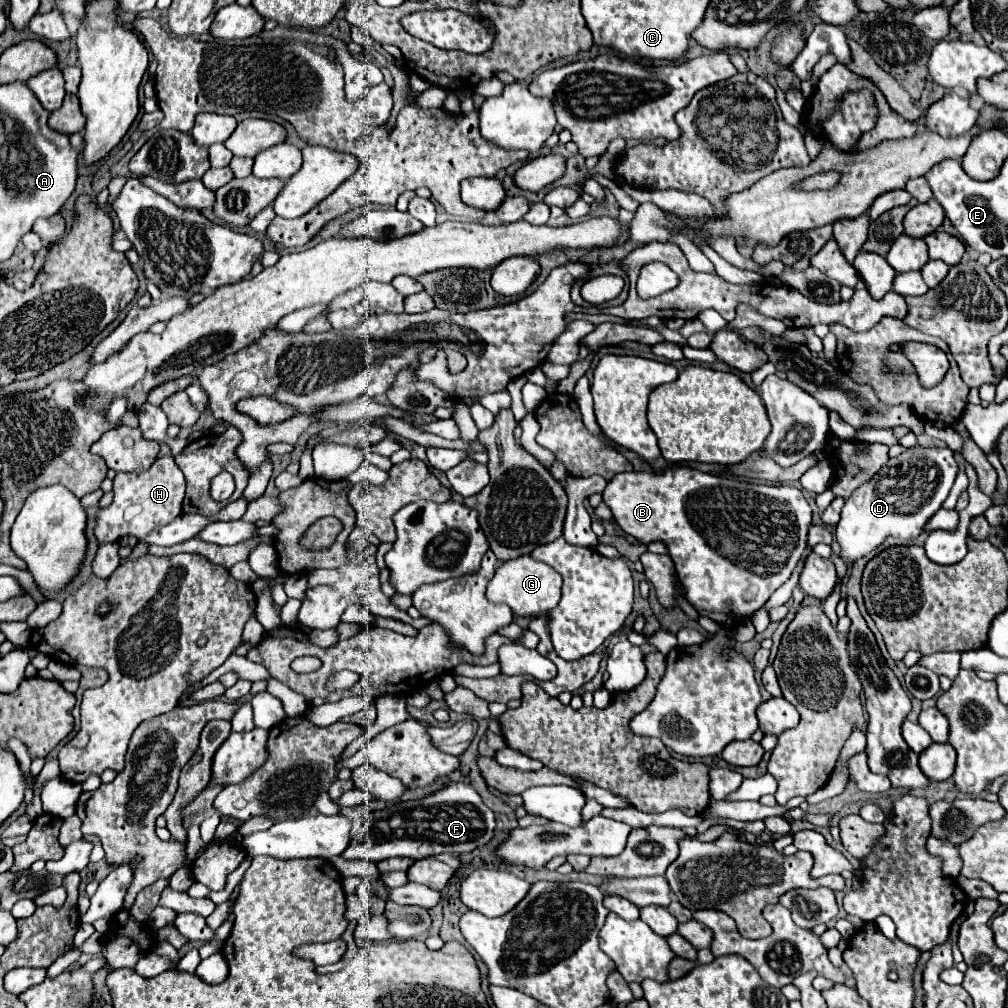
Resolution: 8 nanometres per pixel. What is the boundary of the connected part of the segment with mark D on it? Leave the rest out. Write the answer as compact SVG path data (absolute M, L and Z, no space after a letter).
M912 448L896 458L890 458L870 482L864 482L852 492L842 508L842 518L836 526L840 560L854 566L856 560L876 552L888 536L904 542L920 538L928 520L948 498L956 472L958 464L950 448Z

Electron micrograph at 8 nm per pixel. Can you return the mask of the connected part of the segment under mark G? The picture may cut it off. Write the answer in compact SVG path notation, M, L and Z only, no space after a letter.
M522 556L522 558L502 562L496 568L496 574L490 580L488 590L486 590L486 598L490 602L494 602L494 604L510 606L512 612L518 614L518 616L536 618L536 616L546 614L546 612L550 612L552 608L558 606L560 586L562 586L562 578L560 578L560 574L556 570L552 570L544 562L532 560L530 556Z

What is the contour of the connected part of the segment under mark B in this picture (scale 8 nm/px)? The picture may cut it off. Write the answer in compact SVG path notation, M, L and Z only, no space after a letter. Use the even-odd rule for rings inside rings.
M662 470L662 471L632 471L616 474L608 486L602 492L604 502L610 506L616 522L620 524L620 528L632 536L636 536L638 540L662 540L664 544L668 544L668 554L674 560L676 572L680 576L680 584L686 588L686 598L694 608L714 608L714 612L718 614L736 614L736 616L750 616L752 612L756 612L758 608L762 608L768 598L774 594L774 590L778 590L792 574L792 570L796 568L798 560L802 558L804 550L806 550L806 534L808 534L808 526L812 522L812 512L810 506L806 502L806 498L802 496L800 488L796 486L764 486L764 484L748 484L748 482L740 482L740 480L732 480L732 478L722 478L722 476L714 476L714 474L704 474L698 470ZM724 556L738 556L738 566L732 564L730 560L726 560Z

